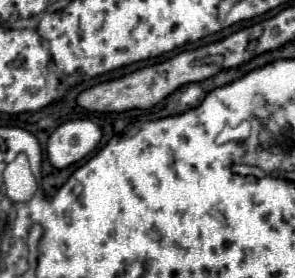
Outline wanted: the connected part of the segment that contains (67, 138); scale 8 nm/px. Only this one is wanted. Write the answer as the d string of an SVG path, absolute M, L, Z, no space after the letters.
M90 119L62 123L48 139L48 159L54 167L68 167L94 151L102 137L100 127Z

